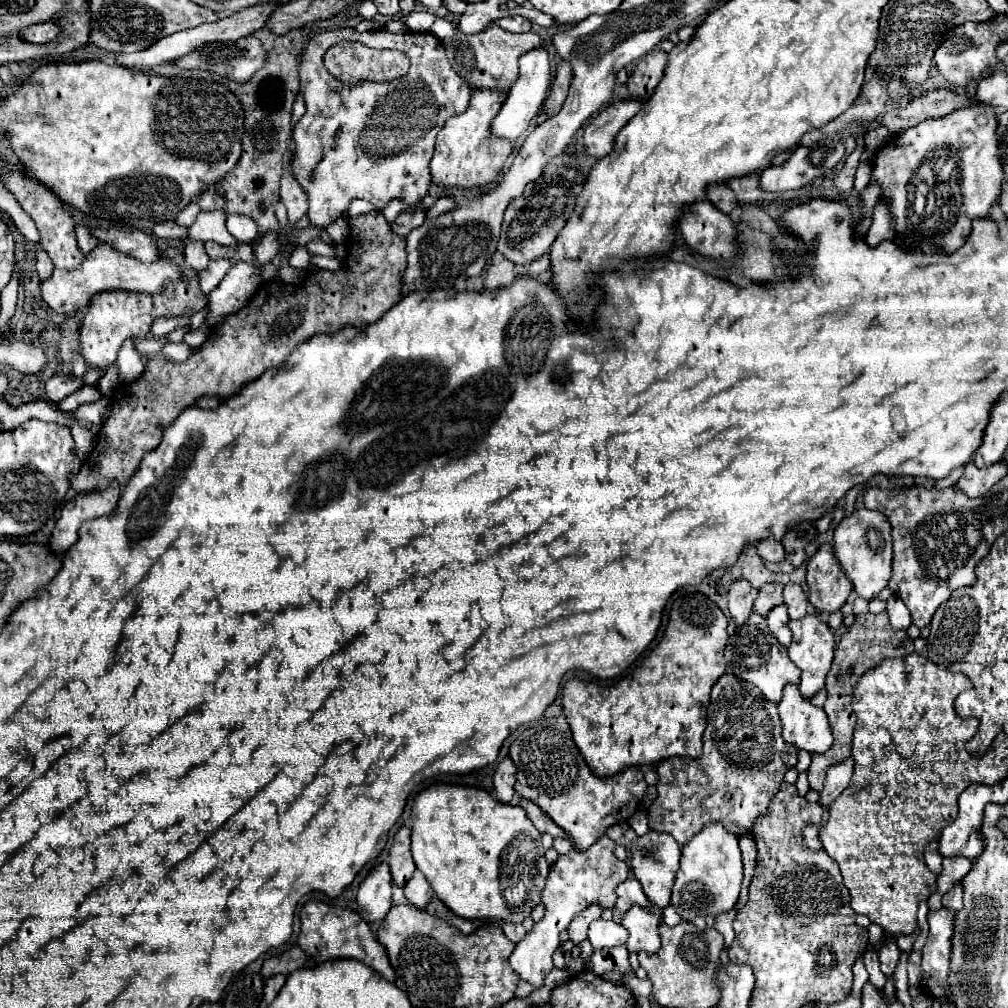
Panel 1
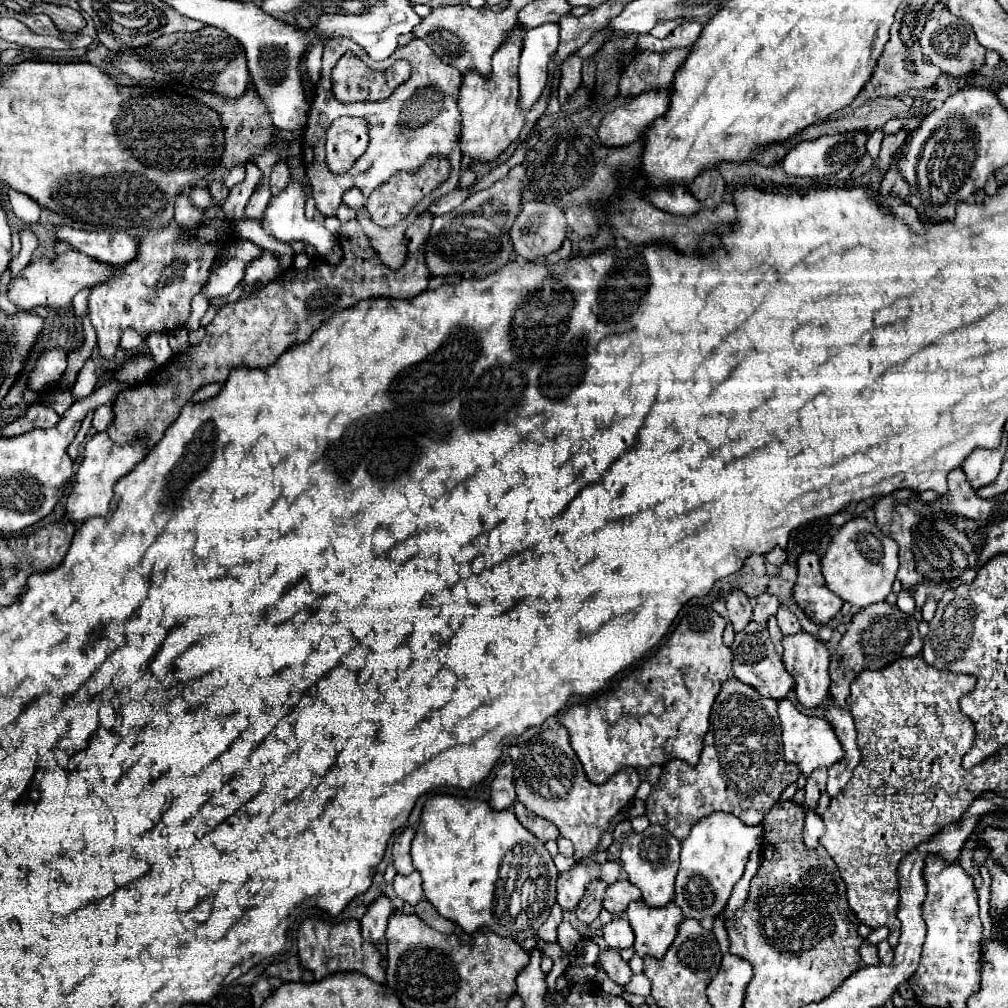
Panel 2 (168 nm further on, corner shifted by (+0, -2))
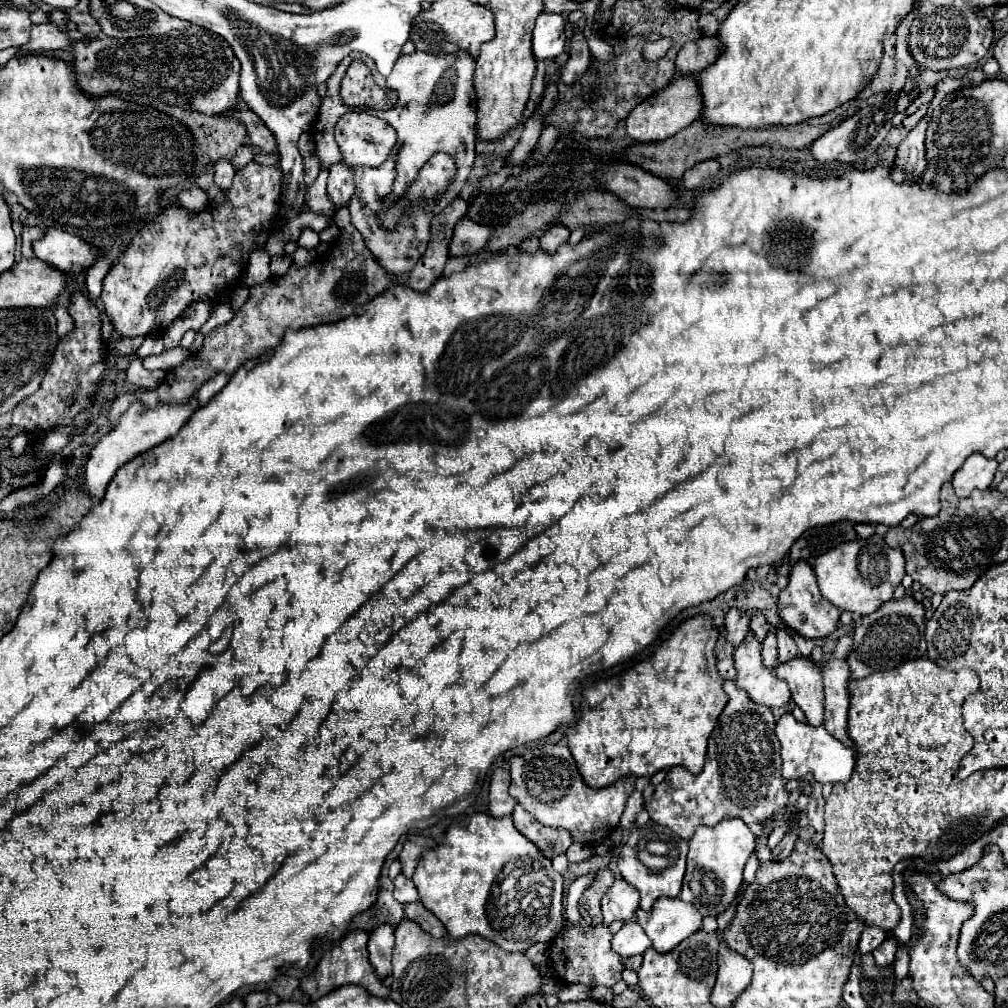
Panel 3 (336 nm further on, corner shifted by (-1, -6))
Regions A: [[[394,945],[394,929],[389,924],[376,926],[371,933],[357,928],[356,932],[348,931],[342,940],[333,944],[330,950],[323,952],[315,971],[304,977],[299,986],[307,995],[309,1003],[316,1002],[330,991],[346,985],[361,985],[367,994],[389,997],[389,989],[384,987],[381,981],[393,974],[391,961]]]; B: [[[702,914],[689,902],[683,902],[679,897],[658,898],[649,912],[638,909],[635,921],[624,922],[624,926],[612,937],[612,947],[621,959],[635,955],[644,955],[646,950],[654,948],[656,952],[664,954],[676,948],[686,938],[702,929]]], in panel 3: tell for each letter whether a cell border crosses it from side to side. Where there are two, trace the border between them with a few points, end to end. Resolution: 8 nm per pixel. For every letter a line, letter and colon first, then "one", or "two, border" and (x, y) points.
A: two, border (369, 933), (366, 945), (368, 961), (375, 974), (381, 980)
B: two, border (636, 919), (651, 942), (651, 947)

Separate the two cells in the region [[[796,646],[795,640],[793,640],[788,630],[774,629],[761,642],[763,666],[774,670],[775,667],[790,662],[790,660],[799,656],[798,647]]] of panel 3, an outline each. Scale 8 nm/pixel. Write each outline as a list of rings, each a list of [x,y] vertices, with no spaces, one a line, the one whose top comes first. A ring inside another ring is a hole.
[[[774,629],[777,638],[777,661],[775,667],[799,656],[798,647],[786,629]]]
[[[775,631],[767,634],[764,641],[761,642],[761,658],[763,666],[768,669],[775,669],[777,661],[777,638]]]

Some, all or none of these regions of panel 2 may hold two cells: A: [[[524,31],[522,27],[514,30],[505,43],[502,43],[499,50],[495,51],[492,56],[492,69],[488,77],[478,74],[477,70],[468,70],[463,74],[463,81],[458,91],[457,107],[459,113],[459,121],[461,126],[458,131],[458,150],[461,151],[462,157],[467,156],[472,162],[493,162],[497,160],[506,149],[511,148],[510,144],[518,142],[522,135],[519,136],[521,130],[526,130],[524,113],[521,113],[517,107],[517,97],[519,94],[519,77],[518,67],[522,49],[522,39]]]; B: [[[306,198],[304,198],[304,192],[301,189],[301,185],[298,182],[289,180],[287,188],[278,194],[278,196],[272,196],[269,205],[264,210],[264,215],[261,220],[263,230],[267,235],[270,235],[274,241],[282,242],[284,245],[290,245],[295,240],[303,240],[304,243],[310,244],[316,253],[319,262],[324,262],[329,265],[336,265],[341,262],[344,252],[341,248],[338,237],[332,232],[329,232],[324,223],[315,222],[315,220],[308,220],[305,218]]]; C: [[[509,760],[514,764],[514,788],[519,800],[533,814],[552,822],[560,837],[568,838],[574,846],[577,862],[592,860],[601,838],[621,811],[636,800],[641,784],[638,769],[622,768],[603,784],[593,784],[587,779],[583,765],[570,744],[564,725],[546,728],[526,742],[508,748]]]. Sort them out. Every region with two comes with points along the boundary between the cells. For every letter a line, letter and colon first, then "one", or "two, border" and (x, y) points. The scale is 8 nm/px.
A: one
B: one
C: one

